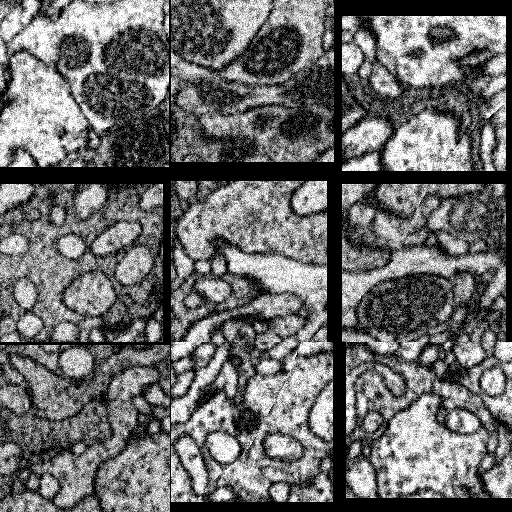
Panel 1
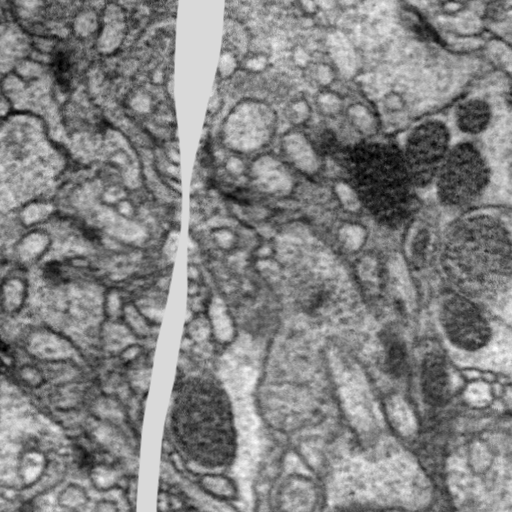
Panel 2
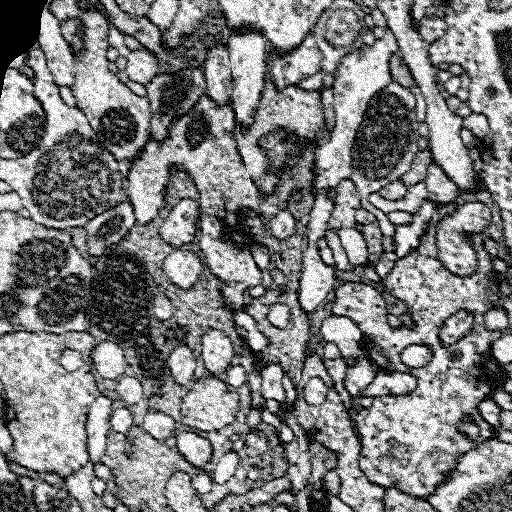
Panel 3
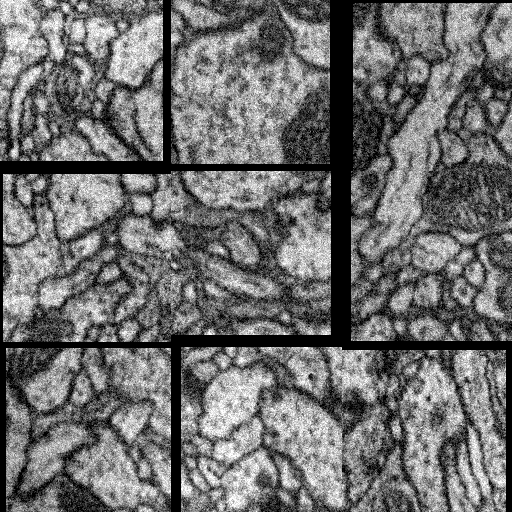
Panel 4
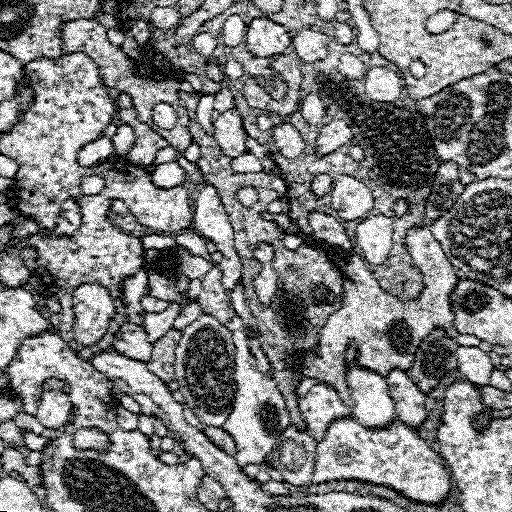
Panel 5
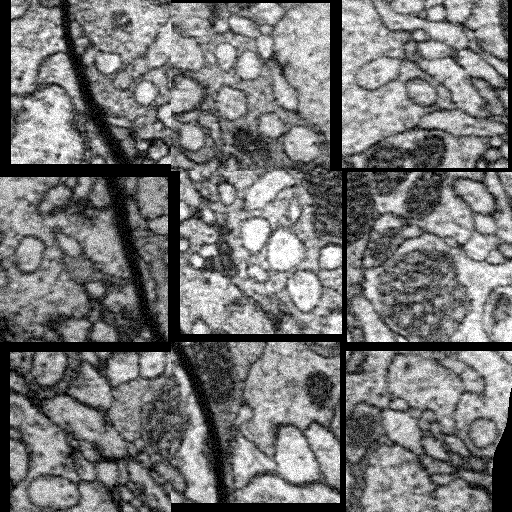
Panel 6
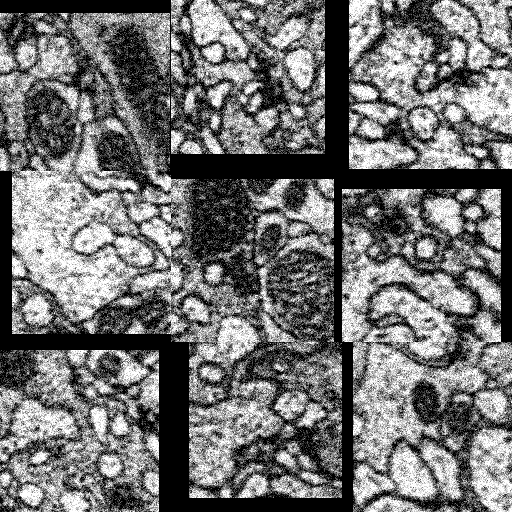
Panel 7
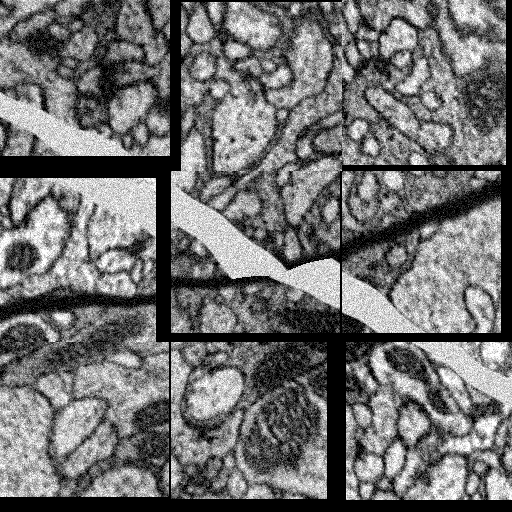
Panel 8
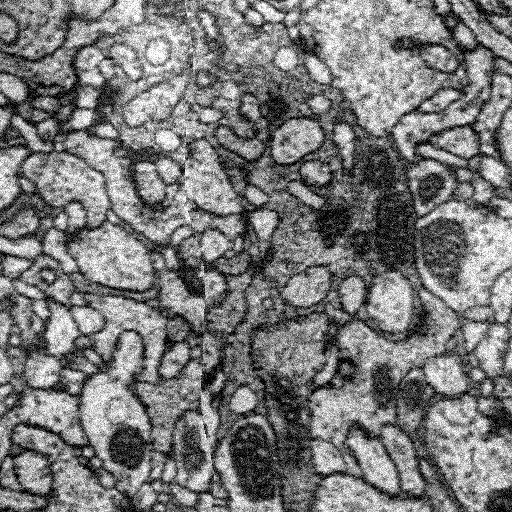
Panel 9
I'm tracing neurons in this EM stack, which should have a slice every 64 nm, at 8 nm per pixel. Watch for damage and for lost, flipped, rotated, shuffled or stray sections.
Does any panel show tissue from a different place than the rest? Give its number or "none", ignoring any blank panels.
4

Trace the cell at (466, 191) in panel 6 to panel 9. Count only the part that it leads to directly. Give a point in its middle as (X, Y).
(464, 142)

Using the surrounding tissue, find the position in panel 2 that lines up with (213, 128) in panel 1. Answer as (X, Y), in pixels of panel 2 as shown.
(389, 256)

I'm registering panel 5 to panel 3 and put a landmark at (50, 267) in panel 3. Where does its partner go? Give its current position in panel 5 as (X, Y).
(476, 142)

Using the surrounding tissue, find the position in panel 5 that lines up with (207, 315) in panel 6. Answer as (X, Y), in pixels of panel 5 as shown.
(275, 268)

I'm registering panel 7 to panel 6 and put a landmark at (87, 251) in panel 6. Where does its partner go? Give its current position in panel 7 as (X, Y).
(476, 117)

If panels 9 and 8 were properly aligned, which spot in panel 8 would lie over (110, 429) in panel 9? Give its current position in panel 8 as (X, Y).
(34, 235)

